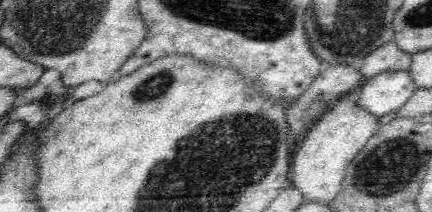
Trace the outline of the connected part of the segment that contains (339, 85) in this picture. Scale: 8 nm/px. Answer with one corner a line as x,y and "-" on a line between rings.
348,64
325,66
314,82
304,90
304,94
286,112
286,118
288,118
288,124
292,130
292,140
296,142
298,138
302,138
312,121
315,121
332,104
338,102
344,94
354,93
363,83
364,79
362,79
358,66

